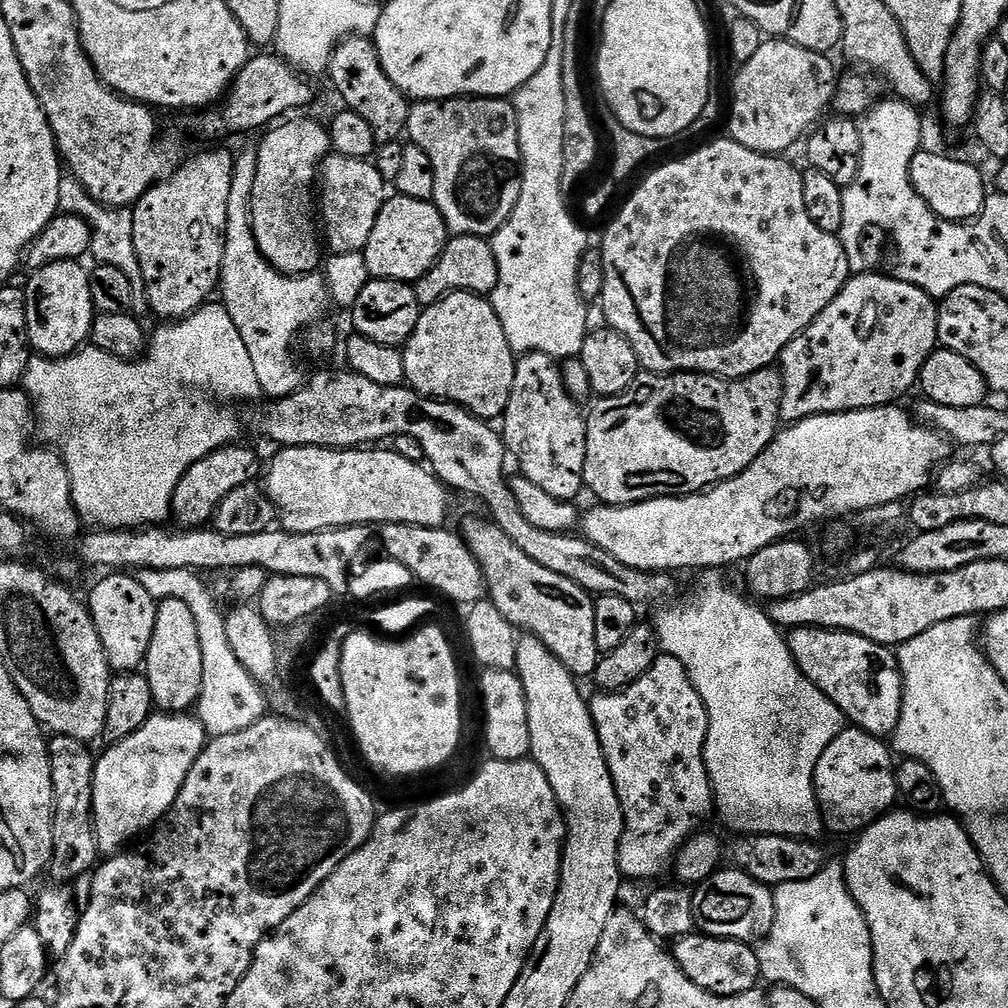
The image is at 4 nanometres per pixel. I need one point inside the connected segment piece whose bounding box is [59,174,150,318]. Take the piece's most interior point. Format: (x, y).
(112, 244)

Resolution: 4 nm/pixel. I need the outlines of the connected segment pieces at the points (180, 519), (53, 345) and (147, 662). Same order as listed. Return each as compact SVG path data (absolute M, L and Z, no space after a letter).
M244 442L227 444L210 453L206 458L194 462L186 474L178 482L172 499L172 516L179 527L184 530L205 527L215 517L218 506L230 490L238 490L248 480L256 480L261 475L262 464L252 448L247 448Z
M59 260L50 262L50 266L42 266L31 273L28 284L24 288L26 298L26 326L30 334L33 349L41 356L69 356L78 352L89 343L92 335L92 322L98 313L90 298L89 269L83 268L80 260Z
M164 598L157 603L154 638L150 638L150 650L144 659L142 672L150 682L153 705L161 713L184 714L195 709L202 690L202 642L198 642L198 626L194 622L194 614L190 614L190 606L186 606L186 602Z

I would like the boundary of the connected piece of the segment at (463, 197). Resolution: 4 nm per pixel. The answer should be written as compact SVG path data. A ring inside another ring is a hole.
M504 98L421 100L409 107L406 136L411 143L426 150L434 166L431 201L442 214L449 233L491 238L510 218L514 206L518 206L518 194L522 194L522 154L515 107Z

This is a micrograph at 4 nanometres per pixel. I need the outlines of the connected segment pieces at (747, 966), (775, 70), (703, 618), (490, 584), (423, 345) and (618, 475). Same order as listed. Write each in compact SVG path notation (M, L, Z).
M693 934L675 941L670 951L682 974L686 974L694 986L702 986L702 990L715 996L746 996L755 993L756 983L761 983L758 951L751 943Z
M765 39L758 54L754 54L750 62L739 65L740 73L732 84L732 117L728 120L731 139L755 152L769 154L787 153L784 151L794 147L800 139L801 143L821 123L823 112L833 107L836 98L838 71L828 59L823 52L806 50L788 40Z
M704 574L701 576L704 577L701 578L696 592L690 593L688 597L685 595L679 602L657 611L660 613L657 614L656 620L654 619L654 627L660 639L661 649L667 655L678 658L678 662L682 662L682 666L686 670L694 690L698 690L702 702L706 706L708 733L704 743L704 761L706 762L708 777L712 783L715 811L717 813L720 811L720 816L724 819L725 826L733 828L733 833L736 834L823 833L825 831L824 813L821 812L820 800L816 797L816 767L818 766L818 758L822 758L826 746L830 746L830 742L834 742L834 738L838 738L838 734L844 731L846 727L845 716L842 710L814 682L803 675L799 665L796 664L795 659L792 657L791 650L788 648L785 633L777 628L771 616L759 603L753 602L751 599L748 599L749 601L743 600L734 589L728 588L727 582L720 577L723 575Z
M487 522L488 524L468 524L462 529L462 535L468 548L474 554L474 558L480 563L480 568L484 571L484 583L486 585L487 599L494 602L494 606L498 606L498 610L502 610L502 614L506 614L506 618L518 630L523 630L525 633L536 636L543 642L549 650L558 658L558 662L562 662L562 666L566 666L572 671L572 675L577 678L595 677L596 667L602 659L602 654L598 650L598 642L594 642L594 600L593 597L586 591L582 590L582 586L578 586L574 582L570 582L570 578L562 578L562 574L554 574L554 570L546 570L546 566L538 566L538 562L534 562L534 558L526 558L526 554L522 550L518 550L518 546L514 546L514 542L510 542L510 537L504 533L495 522Z
M451 292L443 296L437 304L421 311L418 326L402 351L406 362L404 379L421 396L456 404L485 422L495 421L495 416L496 419L503 417L514 386L518 356L512 351L506 330L502 330L502 322L492 308L491 299L475 292Z
M769 366L758 370L749 376L743 376L741 380L725 380L723 376L707 376L705 372L670 372L661 374L658 372L644 372L637 375L636 381L625 392L617 396L605 396L597 399L592 413L587 413L588 433L586 434L586 466L584 467L584 486L601 504L637 504L643 500L653 500L656 496L693 496L696 492L702 492L705 488L711 488L714 484L721 484L746 470L768 448L768 443L776 437L781 427L780 402L782 400L782 378L779 367Z

